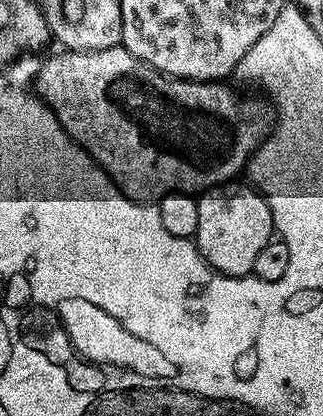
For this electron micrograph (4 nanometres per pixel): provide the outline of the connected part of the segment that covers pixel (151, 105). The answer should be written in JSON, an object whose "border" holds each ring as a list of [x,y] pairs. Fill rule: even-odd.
{"border":[[[116,46],[109,50],[93,50],[92,52],[68,52],[59,50],[56,56],[51,56],[46,61],[40,63],[39,72],[33,81],[33,91],[51,113],[57,118],[57,122],[67,132],[67,135],[111,177],[112,182],[122,190],[131,200],[142,202],[155,202],[159,197],[167,192],[189,192],[199,194],[204,189],[213,188],[221,184],[234,181],[239,171],[248,167],[249,161],[255,155],[259,145],[263,143],[265,137],[272,131],[273,116],[270,111],[258,109],[249,101],[239,100],[235,97],[235,92],[223,82],[200,82],[198,80],[176,80],[174,76],[165,76],[161,72],[150,68],[148,64],[142,64],[129,50],[122,46]]]}

